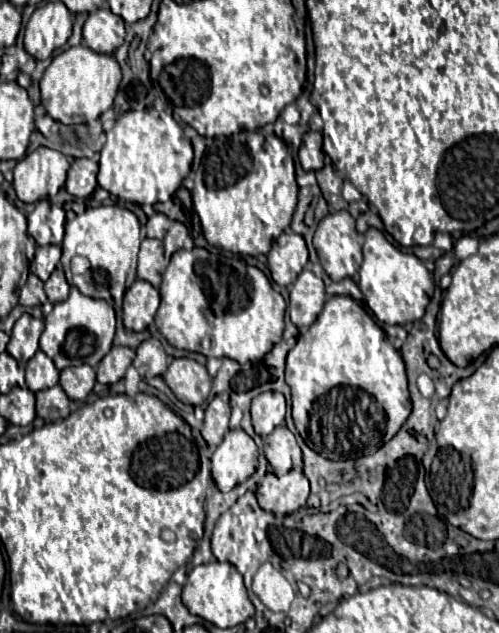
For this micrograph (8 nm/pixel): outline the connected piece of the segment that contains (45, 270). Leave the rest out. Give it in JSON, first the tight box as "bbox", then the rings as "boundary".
{"bbox":[29,245,61,281],"boundary":[[[57,245],[37,247],[35,259],[31,261],[29,270],[37,275],[41,281],[47,281],[49,275],[53,273],[53,269],[57,267],[59,259],[61,259],[61,247],[57,247]]]}

